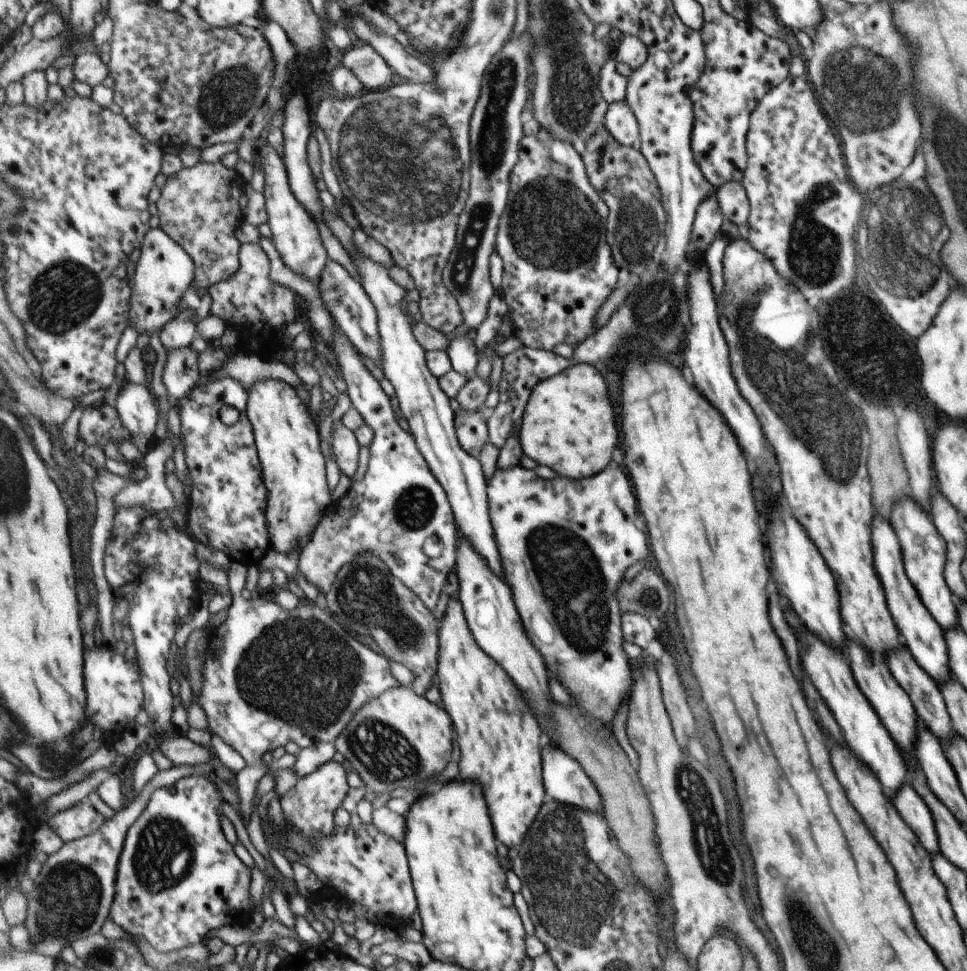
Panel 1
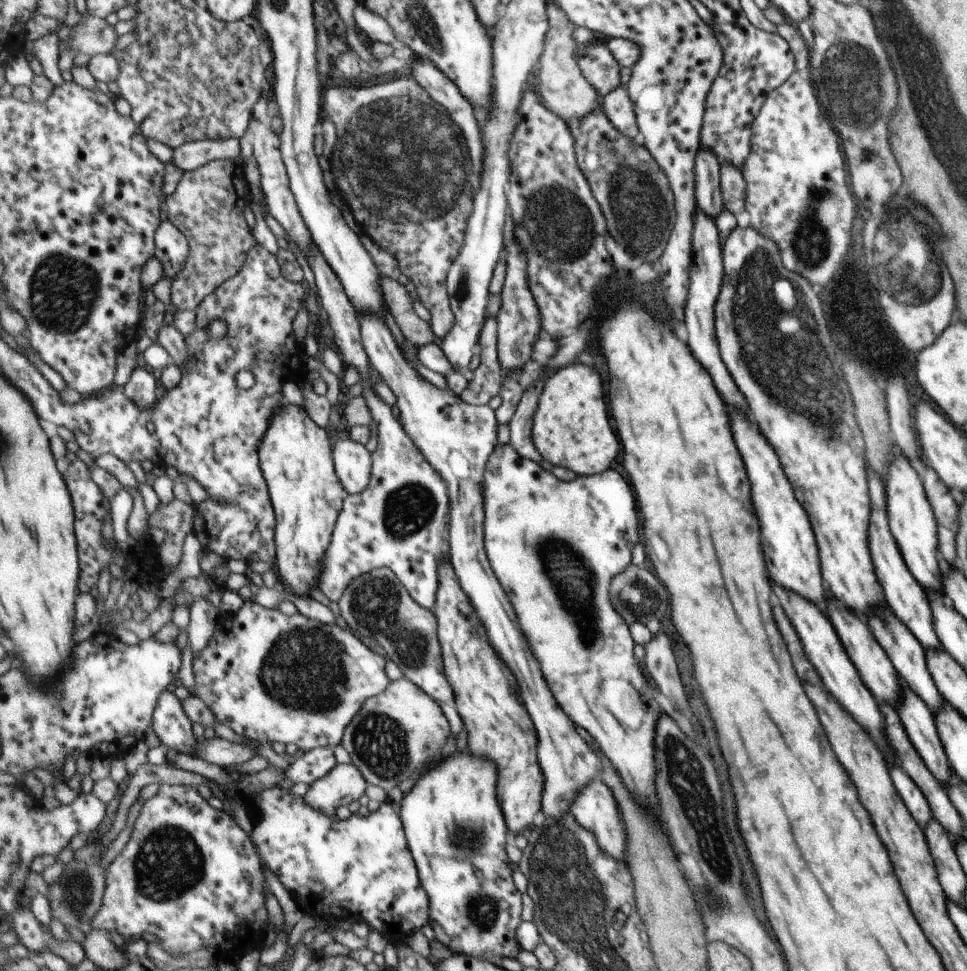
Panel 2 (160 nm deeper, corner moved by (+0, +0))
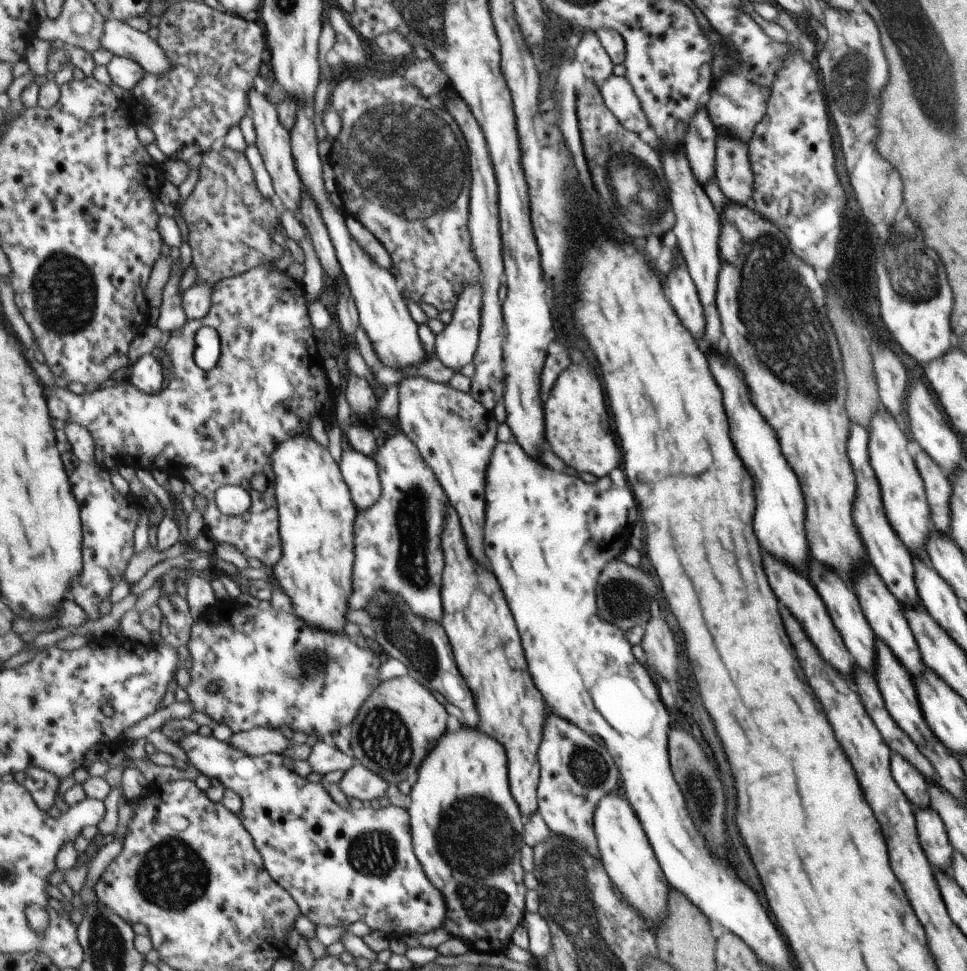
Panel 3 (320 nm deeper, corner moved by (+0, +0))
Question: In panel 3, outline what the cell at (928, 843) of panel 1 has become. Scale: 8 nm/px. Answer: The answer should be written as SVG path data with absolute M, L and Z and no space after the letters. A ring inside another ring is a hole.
M899 753L890 754L890 773L895 784L905 794L916 808L929 807L927 780L910 761L905 760Z

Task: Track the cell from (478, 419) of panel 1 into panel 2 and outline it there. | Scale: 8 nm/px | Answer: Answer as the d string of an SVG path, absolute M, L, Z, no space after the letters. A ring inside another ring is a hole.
M362 313L360 316L363 344L370 356L370 364L379 371L385 382L396 396L396 406L400 411L400 419L403 428L410 434L413 442L427 457L427 460L442 474L450 490L450 557L454 564L457 576L470 596L475 610L480 619L486 624L488 637L506 661L507 666L515 672L519 684L523 686L523 700L527 700L527 708L531 712L531 718L535 720L535 728L538 729L538 759L545 776L545 792L542 796L542 816L551 817L559 821L563 817L572 814L572 806L576 797L584 788L602 775L602 760L600 754L577 732L577 726L573 720L563 712L563 708L557 704L552 688L549 686L543 674L538 658L533 656L527 638L521 630L514 604L510 601L508 592L503 588L498 576L495 574L486 549L486 493L484 492L484 480L486 479L487 465L491 455L498 447L497 425L498 415L488 405L472 405L462 396L454 393L448 386L445 389L437 388L428 382L415 370L406 359L402 348L395 342L393 332L385 324L383 318L372 313Z

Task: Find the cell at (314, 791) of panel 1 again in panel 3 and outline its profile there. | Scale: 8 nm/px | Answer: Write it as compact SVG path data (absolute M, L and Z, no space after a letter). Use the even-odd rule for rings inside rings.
M356 760L356 765L343 774L337 785L347 797L371 802L383 798L391 783Z

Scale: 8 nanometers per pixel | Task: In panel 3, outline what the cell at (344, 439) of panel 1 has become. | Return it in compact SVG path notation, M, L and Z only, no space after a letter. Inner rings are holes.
M352 447L344 451L339 464L358 510L369 510L383 492L378 461Z

